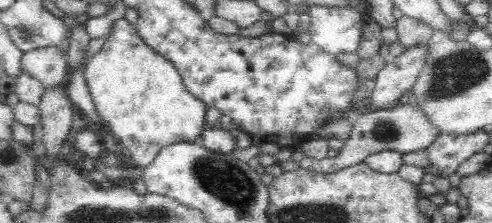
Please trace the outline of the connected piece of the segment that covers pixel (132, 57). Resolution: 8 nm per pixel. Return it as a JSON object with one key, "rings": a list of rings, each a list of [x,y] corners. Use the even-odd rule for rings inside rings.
{"rings":[[[125,16],[114,21],[109,38],[107,38],[107,42],[105,42],[105,46],[101,48],[101,51],[96,56],[88,59],[87,66],[84,70],[84,78],[85,81],[87,81],[91,99],[95,104],[97,113],[104,124],[106,124],[106,129],[114,136],[115,140],[123,146],[122,148],[127,154],[127,158],[129,158],[129,162],[133,167],[139,167],[144,170],[146,166],[149,166],[155,160],[159,151],[163,150],[166,146],[171,146],[177,143],[199,143],[199,140],[202,138],[202,132],[208,126],[205,122],[205,115],[208,110],[207,105],[201,102],[199,98],[193,97],[193,94],[186,89],[182,77],[179,75],[176,67],[167,60],[167,58],[161,57],[157,52],[154,52],[147,44],[145,44],[144,40],[138,34],[137,27],[127,21]]]}

